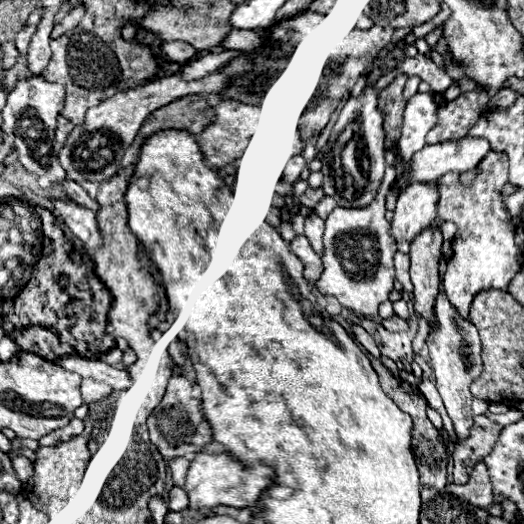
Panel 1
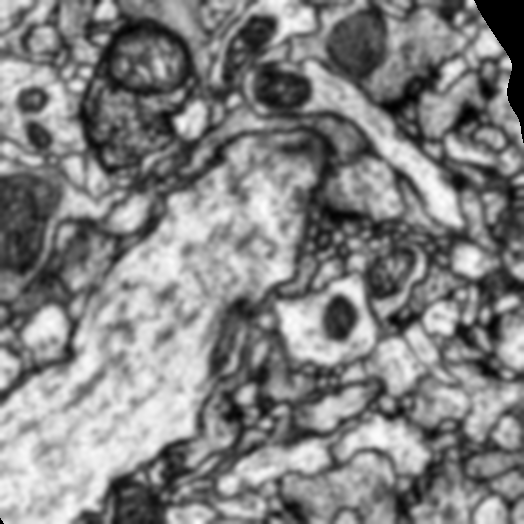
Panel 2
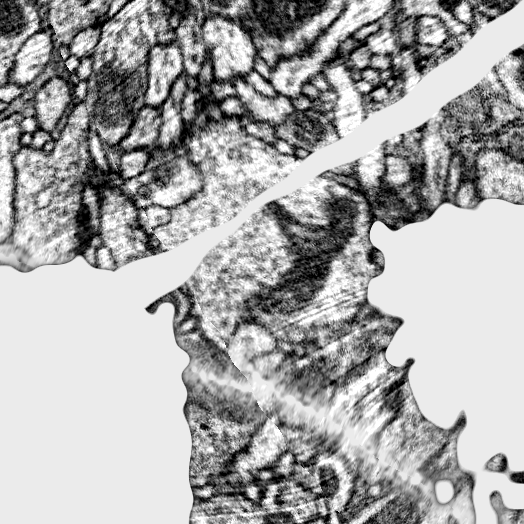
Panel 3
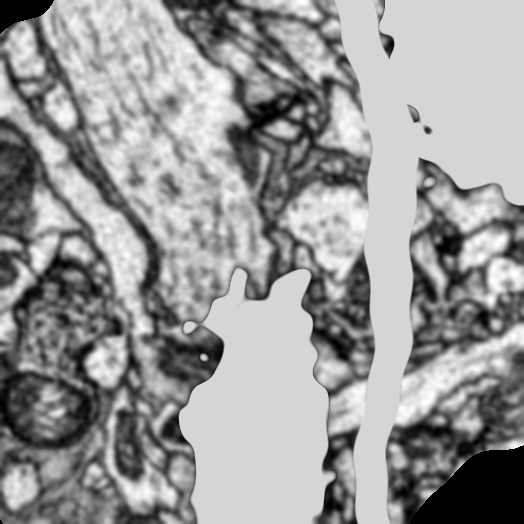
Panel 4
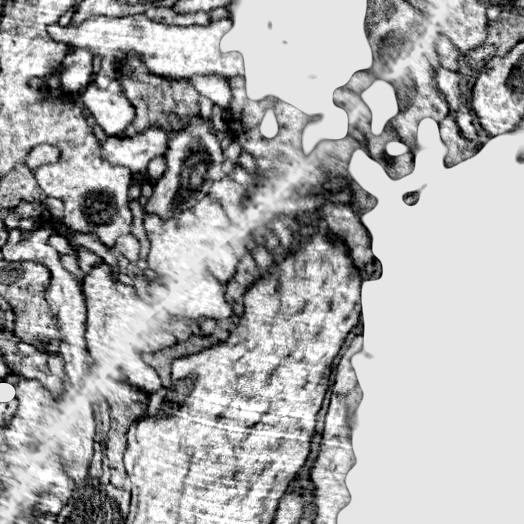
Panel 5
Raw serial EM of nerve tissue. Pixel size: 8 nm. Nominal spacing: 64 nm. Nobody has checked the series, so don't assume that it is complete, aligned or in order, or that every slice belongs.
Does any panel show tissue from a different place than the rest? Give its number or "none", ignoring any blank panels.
3

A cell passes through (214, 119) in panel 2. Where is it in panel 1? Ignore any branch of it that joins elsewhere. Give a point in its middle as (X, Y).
(75, 191)

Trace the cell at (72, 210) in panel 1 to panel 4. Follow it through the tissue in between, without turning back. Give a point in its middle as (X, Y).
(105, 360)

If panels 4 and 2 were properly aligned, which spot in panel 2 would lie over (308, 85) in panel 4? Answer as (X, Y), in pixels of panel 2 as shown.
(246, 446)

